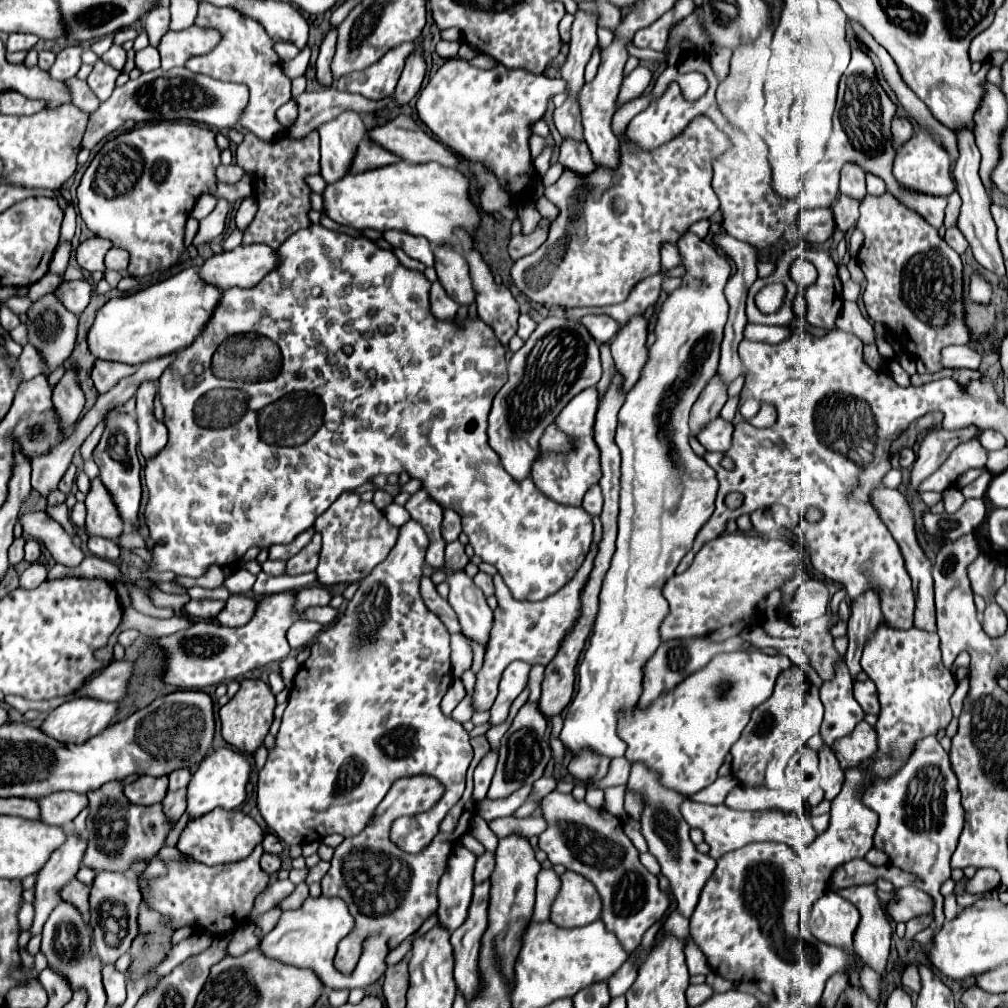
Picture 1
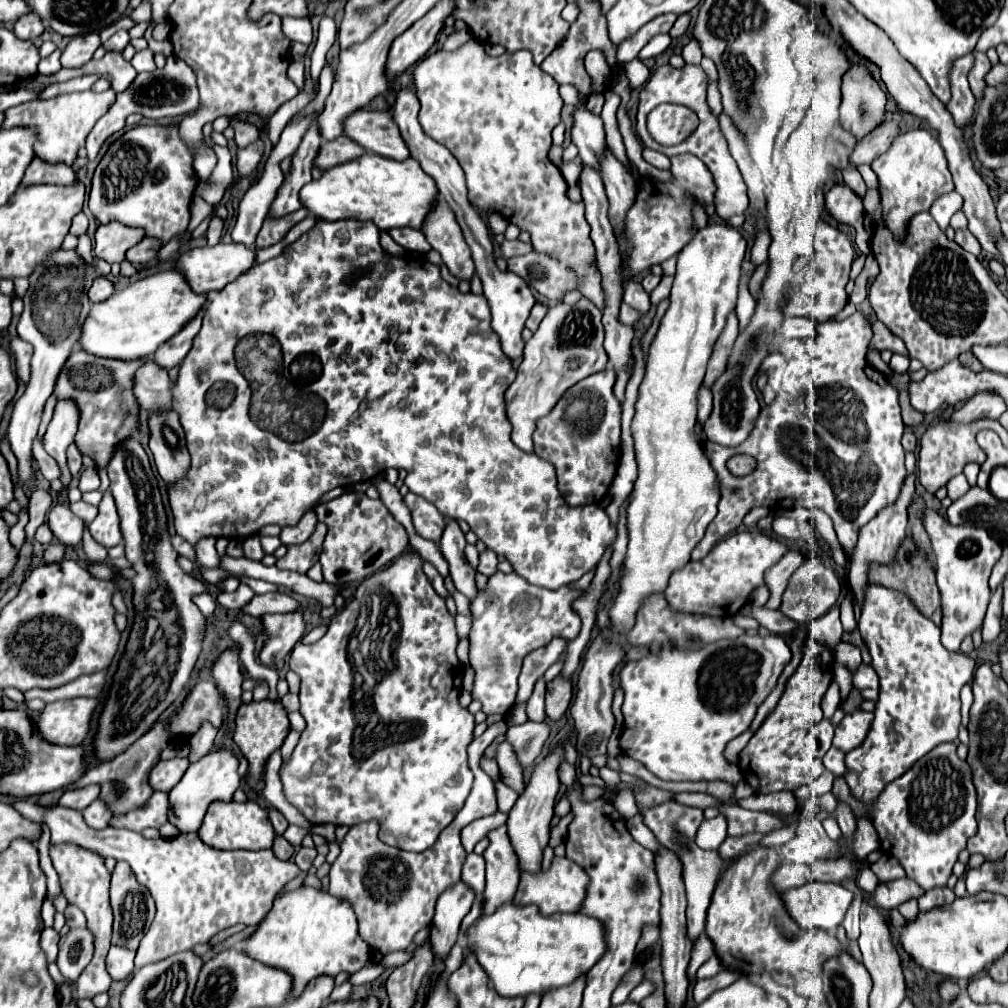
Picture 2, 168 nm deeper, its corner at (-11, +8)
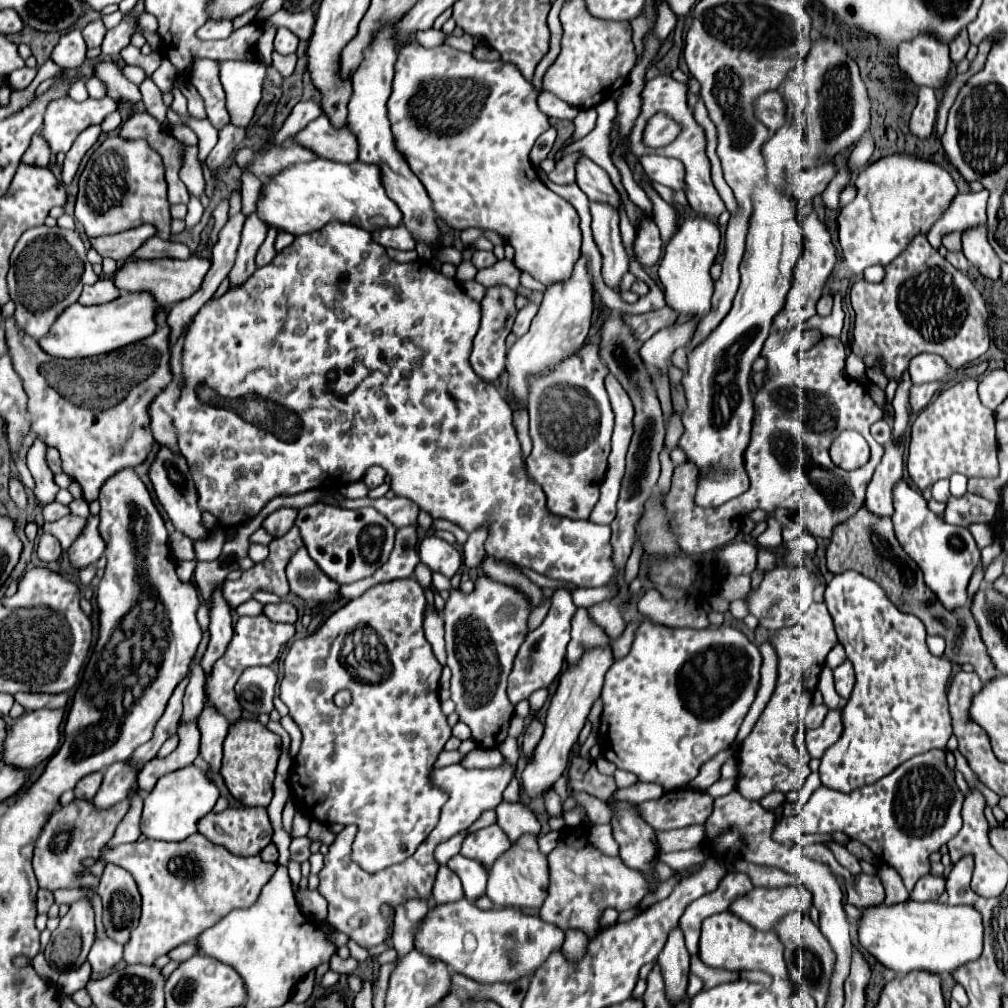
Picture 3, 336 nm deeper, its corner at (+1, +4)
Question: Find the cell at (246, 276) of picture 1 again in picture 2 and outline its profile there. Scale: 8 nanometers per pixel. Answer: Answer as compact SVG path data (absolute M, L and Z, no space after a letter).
M218 243L214 247L200 247L200 249L190 249L186 253L182 253L176 263L174 269L184 273L184 279L192 285L192 289L196 289L196 293L210 293L210 291L220 291L224 289L224 285L228 285L228 281L234 281L236 277L240 277L244 271L248 271L252 267L254 261L254 251L240 245L240 243Z

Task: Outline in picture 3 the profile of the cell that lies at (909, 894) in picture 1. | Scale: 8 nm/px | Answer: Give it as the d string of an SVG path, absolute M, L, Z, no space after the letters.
M856 875L846 883L846 895L848 895L848 903L860 907L860 909L868 909L868 907L876 907L884 903L886 891L884 885L880 881L878 875Z

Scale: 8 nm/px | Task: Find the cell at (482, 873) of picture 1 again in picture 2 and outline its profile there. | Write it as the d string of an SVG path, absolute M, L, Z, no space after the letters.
M468 853L466 861L464 861L464 869L462 869L462 881L480 897L484 891L484 857L476 855L476 853Z

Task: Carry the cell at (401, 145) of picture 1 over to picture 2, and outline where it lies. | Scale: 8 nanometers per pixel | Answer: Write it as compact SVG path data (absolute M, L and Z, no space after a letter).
M358 109L352 117L344 119L344 135L356 141L362 149L388 159L402 161L410 155L392 113L386 111Z

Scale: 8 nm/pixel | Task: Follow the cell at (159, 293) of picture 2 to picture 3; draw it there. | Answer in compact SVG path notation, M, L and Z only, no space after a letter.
M122 293L116 301L84 307L80 303L70 305L60 319L56 319L56 325L52 325L52 333L40 341L40 347L50 353L52 357L64 357L64 359L78 359L78 357L96 357L104 353L112 353L112 349L126 347L130 343L142 341L150 337L156 331L156 313L160 305L156 303L152 293Z

